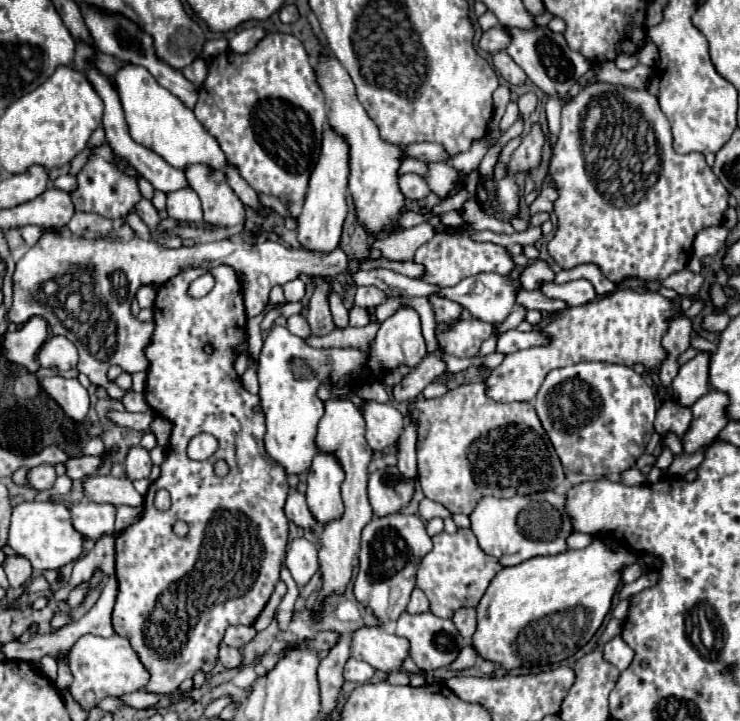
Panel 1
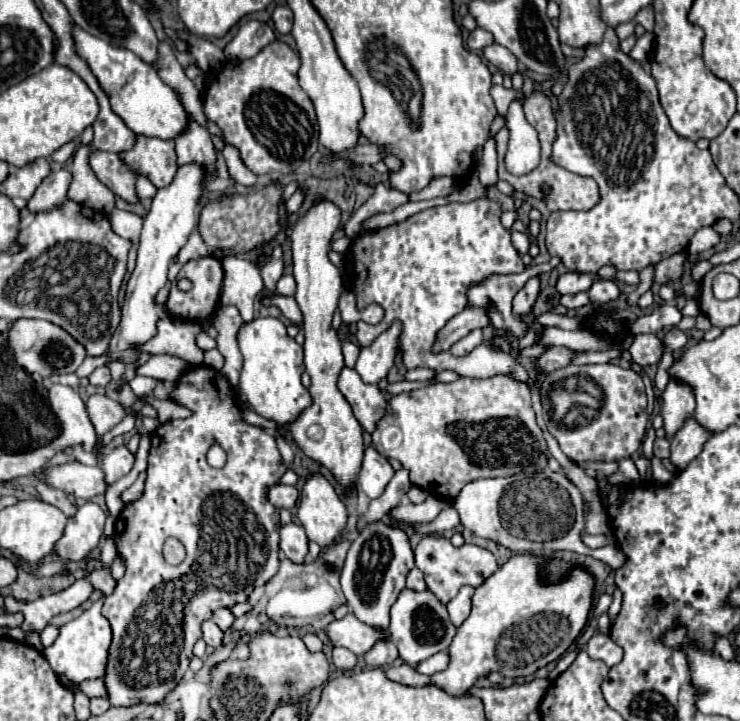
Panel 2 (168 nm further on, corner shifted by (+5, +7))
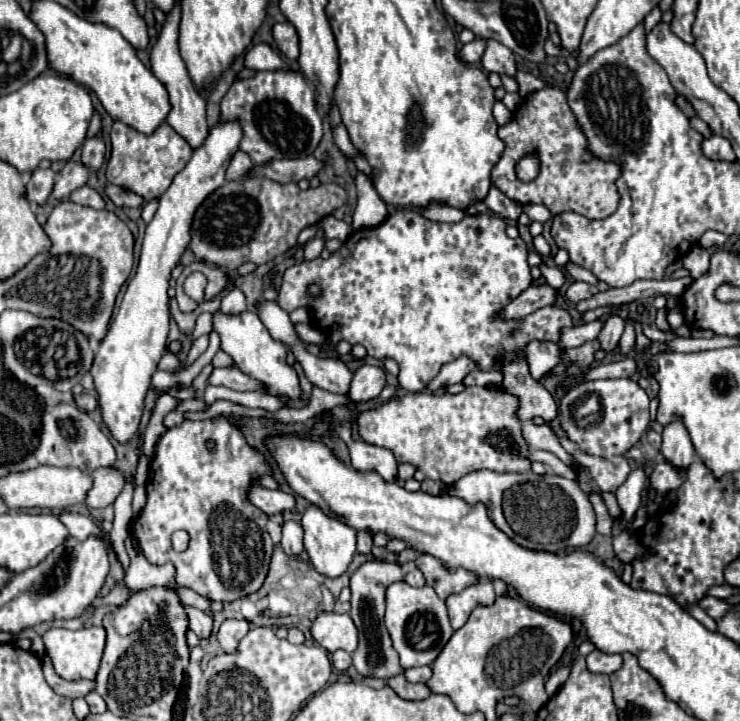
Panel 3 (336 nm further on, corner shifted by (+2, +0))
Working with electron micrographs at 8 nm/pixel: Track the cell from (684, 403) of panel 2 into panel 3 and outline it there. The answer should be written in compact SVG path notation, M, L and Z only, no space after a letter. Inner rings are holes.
M681 421L669 423L663 429L663 443L661 443L661 455L677 469L687 469L695 461L695 449L691 445L689 433L683 427Z

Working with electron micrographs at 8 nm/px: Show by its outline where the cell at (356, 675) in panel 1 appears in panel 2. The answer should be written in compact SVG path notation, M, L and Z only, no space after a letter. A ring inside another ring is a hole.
M334 648L332 660L334 660L334 666L342 672L350 672L358 664L358 656L346 648Z

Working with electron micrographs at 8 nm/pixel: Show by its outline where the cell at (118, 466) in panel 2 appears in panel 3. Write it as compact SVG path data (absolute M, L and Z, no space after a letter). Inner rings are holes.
M115 467L97 469L91 473L91 479L93 479L93 489L89 489L89 493L85 497L85 505L89 509L99 509L99 507L111 505L125 485L123 475Z

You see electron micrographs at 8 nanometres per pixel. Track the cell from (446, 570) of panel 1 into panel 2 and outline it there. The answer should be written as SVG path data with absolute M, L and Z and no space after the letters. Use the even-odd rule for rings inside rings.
M428 534L420 540L420 544L414 548L414 556L416 556L416 568L420 568L424 572L426 578L426 586L428 590L442 602L448 604L450 598L454 598L458 594L458 590L462 586L480 586L488 576L492 576L498 568L496 556L480 546L474 544L464 544L460 548L452 546L452 542L448 538L436 536L436 534Z

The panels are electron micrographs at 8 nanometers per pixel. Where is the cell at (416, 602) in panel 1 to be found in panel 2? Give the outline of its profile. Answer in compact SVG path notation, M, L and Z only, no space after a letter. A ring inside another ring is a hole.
M412 568L408 578L406 578L406 588L408 590L426 590L426 584L424 584L424 576L418 568Z

